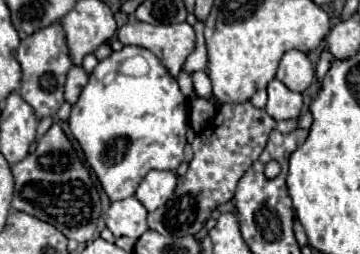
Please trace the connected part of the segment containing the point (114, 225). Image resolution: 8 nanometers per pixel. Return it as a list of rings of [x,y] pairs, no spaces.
[[[133,196],[125,198],[125,200],[117,200],[105,212],[105,224],[113,232],[115,238],[119,238],[119,236],[139,238],[149,228],[147,210]]]

